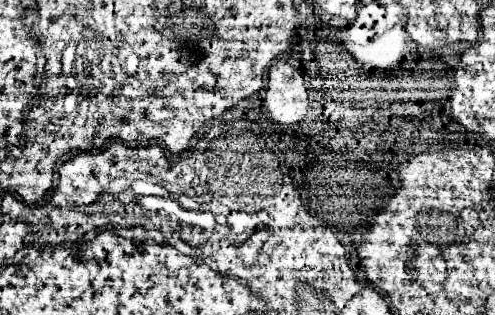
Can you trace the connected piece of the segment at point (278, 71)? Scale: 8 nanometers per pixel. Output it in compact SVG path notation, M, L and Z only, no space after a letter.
M279 60L269 68L265 104L273 120L291 122L291 100L295 102L297 96L303 94L307 94L305 82L295 66L287 64L285 60Z

